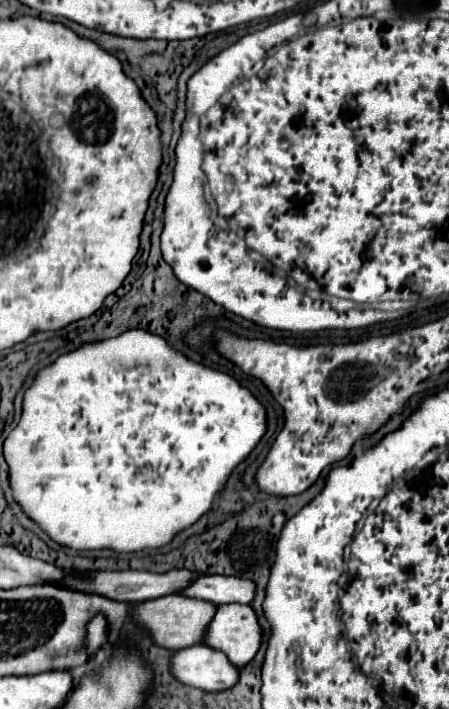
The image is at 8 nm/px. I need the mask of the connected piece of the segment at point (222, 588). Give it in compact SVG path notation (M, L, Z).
M200 575L190 581L188 587L178 591L184 597L212 601L214 605L224 603L250 603L254 597L254 583L238 577L222 577L222 575Z

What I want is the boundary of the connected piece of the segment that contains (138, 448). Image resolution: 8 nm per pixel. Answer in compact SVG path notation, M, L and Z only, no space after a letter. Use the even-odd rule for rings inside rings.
M128 329L110 339L84 343L74 351L60 355L52 365L36 373L32 385L24 393L20 421L4 441L4 459L8 463L8 481L14 501L20 505L24 515L32 519L54 543L70 547L74 551L112 549L116 553L136 553L170 545L178 533L192 527L204 513L208 513L218 499L218 493L228 485L234 469L242 461L246 461L246 457L262 441L266 431L268 417L264 405L238 379L186 357L182 351L174 349L162 335L150 333L146 329Z

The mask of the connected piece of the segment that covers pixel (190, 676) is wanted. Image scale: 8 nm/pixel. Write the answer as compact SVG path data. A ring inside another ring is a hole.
M192 645L178 649L170 657L170 673L184 685L204 691L222 691L238 681L238 667L234 667L224 653L206 645Z

